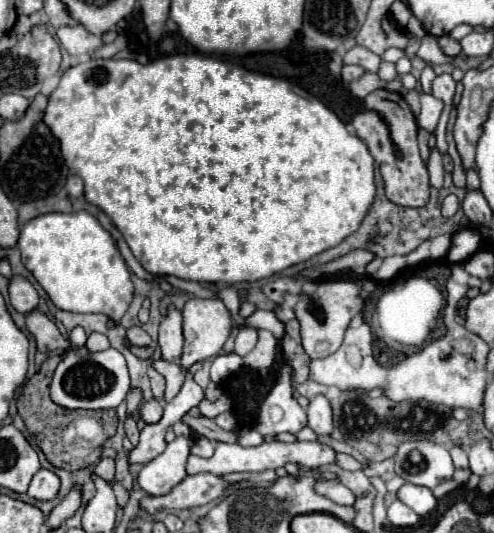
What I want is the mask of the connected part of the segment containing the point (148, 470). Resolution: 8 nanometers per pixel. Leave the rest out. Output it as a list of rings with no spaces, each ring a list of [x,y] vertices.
[[[195,433],[189,437],[177,437],[159,457],[145,463],[137,479],[141,489],[149,495],[167,495],[177,483],[181,483],[187,477],[185,463],[195,441]]]

